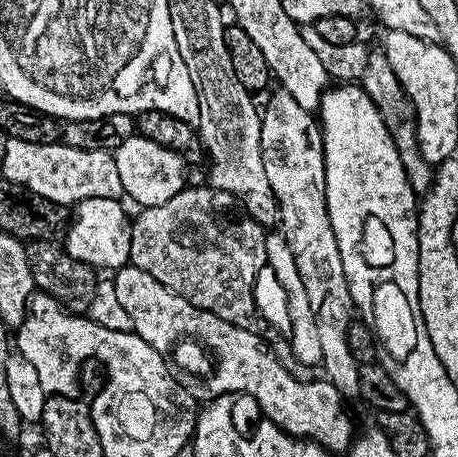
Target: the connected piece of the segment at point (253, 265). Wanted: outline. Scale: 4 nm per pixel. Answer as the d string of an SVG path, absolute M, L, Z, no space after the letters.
M183 188L171 199L167 199L167 203L142 208L141 214L132 218L129 231L131 235L131 251L129 252L131 264L139 267L139 271L147 271L147 275L151 275L151 279L159 279L159 283L163 283L163 287L175 291L175 295L187 299L195 307L211 311L247 331L257 333L263 340L269 342L281 365L296 366L297 360L289 346L288 336L270 327L253 302L253 284L257 278L259 266L265 261L267 229L249 217L243 218L238 225L233 225L233 221L229 217L220 217L213 210L213 203L218 194L212 188L204 188Z

